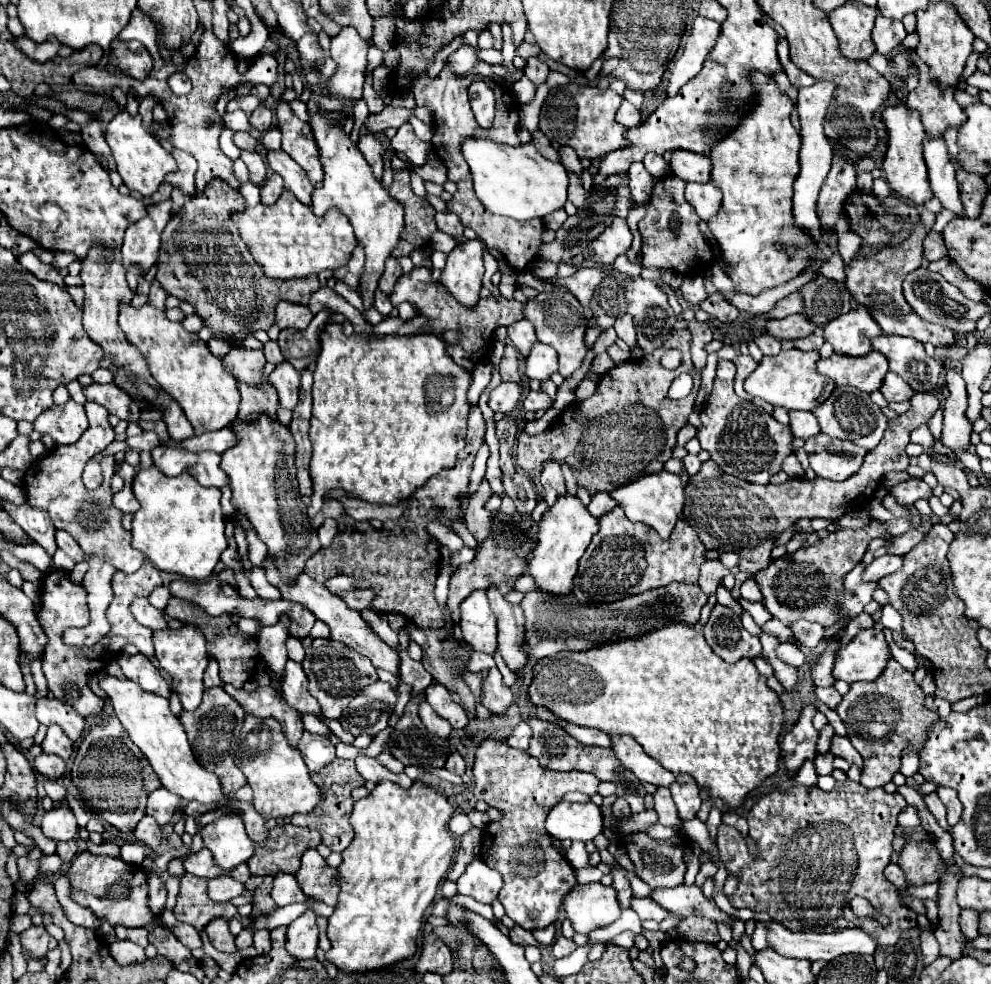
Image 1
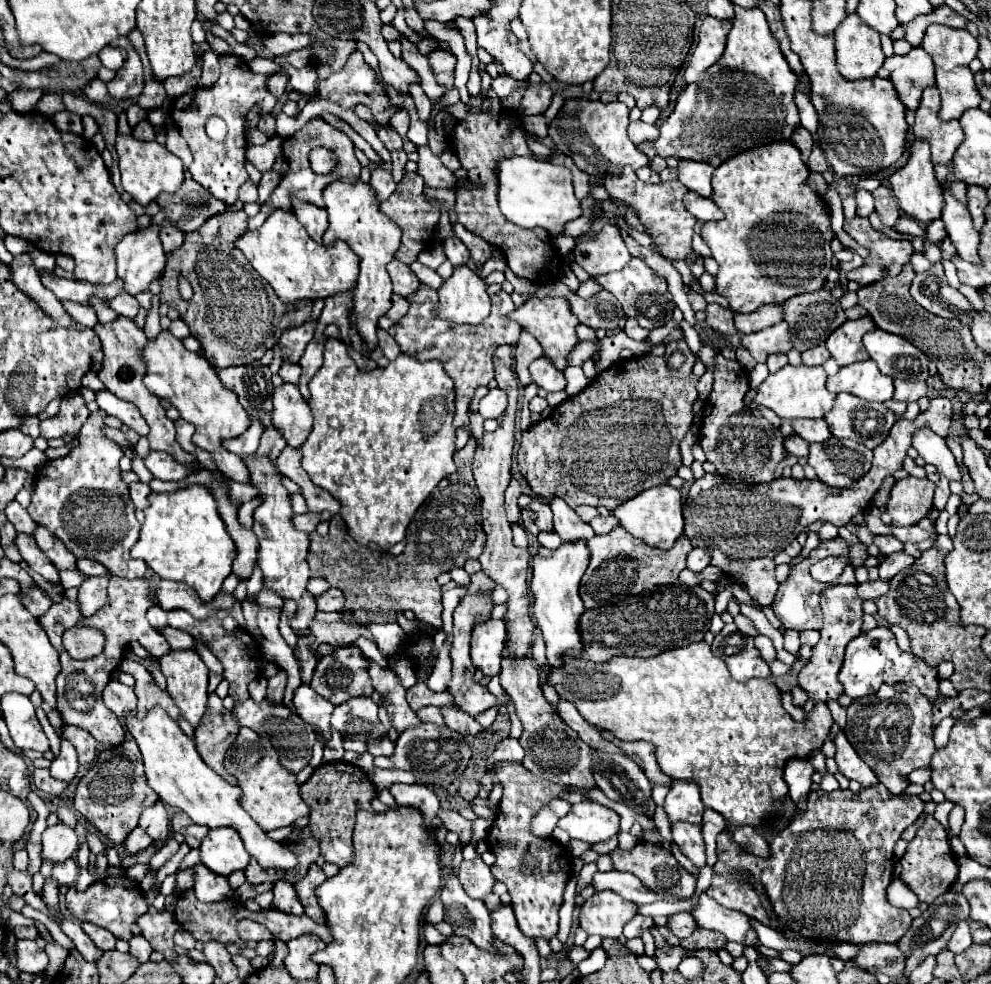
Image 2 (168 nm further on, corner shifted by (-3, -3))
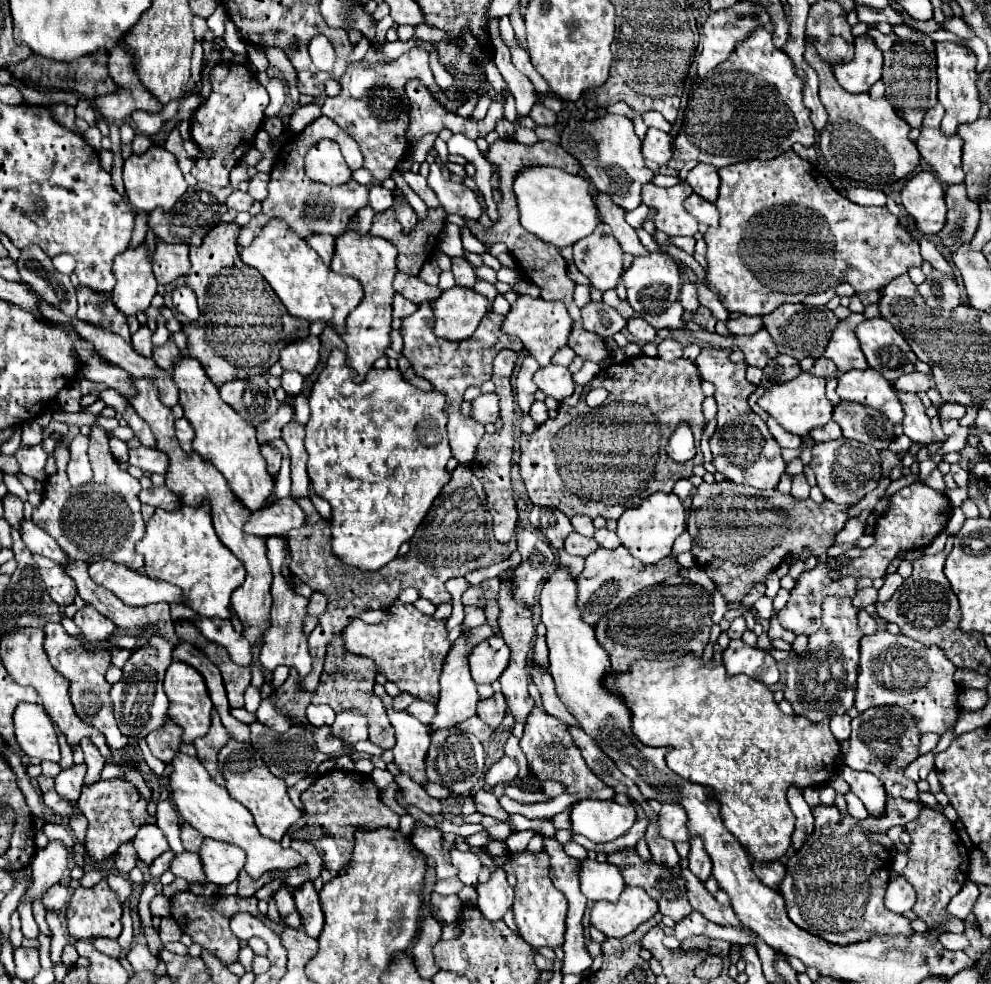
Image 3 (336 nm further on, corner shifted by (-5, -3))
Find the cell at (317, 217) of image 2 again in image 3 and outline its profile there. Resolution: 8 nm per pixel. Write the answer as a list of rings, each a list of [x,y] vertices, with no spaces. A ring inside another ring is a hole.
[[[311,234],[307,238],[307,244],[321,256],[321,260],[327,266],[331,266],[331,258],[333,258],[333,252],[335,252],[335,238],[321,236],[321,234]]]

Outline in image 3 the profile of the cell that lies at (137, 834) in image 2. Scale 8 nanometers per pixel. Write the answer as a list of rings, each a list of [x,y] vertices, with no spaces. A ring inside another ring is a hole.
[[[125,842],[117,856],[115,856],[115,868],[121,872],[121,874],[127,874],[131,868],[135,868],[137,864],[137,858],[135,858],[135,848],[133,848],[133,842]]]

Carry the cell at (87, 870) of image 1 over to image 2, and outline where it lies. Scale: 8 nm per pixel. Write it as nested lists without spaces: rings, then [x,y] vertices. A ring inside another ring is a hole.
[[[107,876],[95,884],[91,884],[85,892],[77,892],[73,886],[65,894],[66,907],[77,920],[87,920],[93,922],[101,928],[111,930],[117,938],[129,940],[131,934],[131,924],[137,922],[139,916],[147,912],[147,900],[143,892],[139,890],[139,884],[135,880],[129,880],[127,876]]]

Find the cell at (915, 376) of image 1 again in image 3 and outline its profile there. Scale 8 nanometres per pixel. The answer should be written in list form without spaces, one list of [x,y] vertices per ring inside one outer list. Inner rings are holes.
[[[865,318],[857,326],[855,336],[859,338],[869,366],[881,372],[885,380],[895,382],[901,374],[915,372],[915,354],[911,352],[903,336],[897,334],[893,324],[885,318]]]

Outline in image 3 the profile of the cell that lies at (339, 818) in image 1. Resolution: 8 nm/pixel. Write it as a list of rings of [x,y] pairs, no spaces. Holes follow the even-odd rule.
[[[331,770],[323,776],[319,776],[301,794],[301,802],[305,806],[307,818],[305,818],[305,824],[291,834],[291,838],[311,842],[317,848],[319,856],[323,858],[323,866],[333,876],[341,874],[341,870],[349,864],[357,830],[361,830],[361,828],[365,828],[365,830],[377,830],[377,828],[399,830],[399,816],[381,802],[379,788],[373,784],[373,780],[367,774]]]

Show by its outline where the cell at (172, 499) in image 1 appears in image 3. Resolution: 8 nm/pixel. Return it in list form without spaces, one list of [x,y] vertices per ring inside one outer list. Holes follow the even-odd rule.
[[[183,506],[183,510],[175,510],[175,512],[165,512],[165,510],[155,510],[155,514],[151,516],[151,520],[147,522],[147,534],[145,534],[145,538],[137,544],[137,552],[139,554],[143,554],[145,556],[145,574],[149,576],[149,578],[155,578],[155,580],[165,580],[165,582],[169,582],[169,584],[173,584],[173,586],[177,586],[177,588],[181,588],[183,590],[183,604],[185,606],[189,606],[191,610],[195,610],[197,614],[201,614],[201,616],[207,616],[207,618],[231,618],[231,594],[233,594],[233,590],[237,590],[243,582],[245,582],[245,566],[219,542],[219,536],[215,534],[215,530],[213,530],[213,526],[211,526],[211,514],[207,514],[207,506],[199,506],[199,510],[195,510],[193,506]]]

